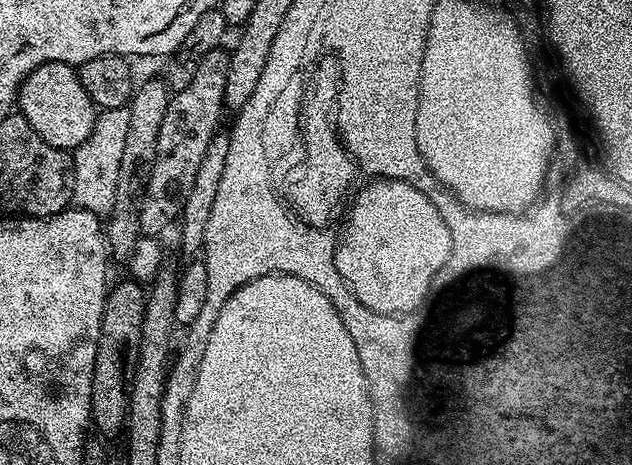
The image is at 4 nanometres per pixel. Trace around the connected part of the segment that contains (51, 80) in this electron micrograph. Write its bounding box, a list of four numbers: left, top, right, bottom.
[18,61,98,151]

